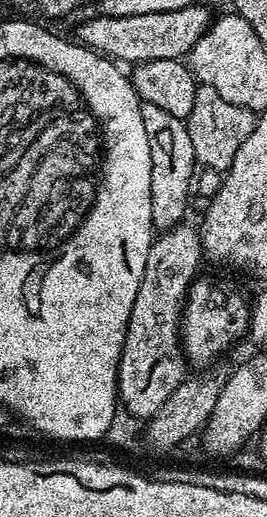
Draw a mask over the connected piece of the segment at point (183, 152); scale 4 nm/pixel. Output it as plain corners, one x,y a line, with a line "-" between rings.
143,102
141,121
145,123
145,136
149,136
149,160
151,161
151,207
153,208
152,227
162,232
180,225
187,214
191,202
191,181
195,178
197,163
193,152
193,140
189,140
187,123
182,118
157,108
157,104

